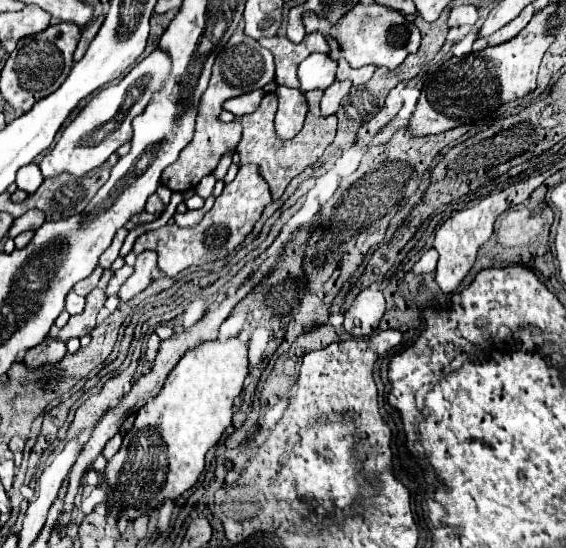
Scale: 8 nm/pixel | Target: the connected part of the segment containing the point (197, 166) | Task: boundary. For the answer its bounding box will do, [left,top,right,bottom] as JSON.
[161,33,275,191]

